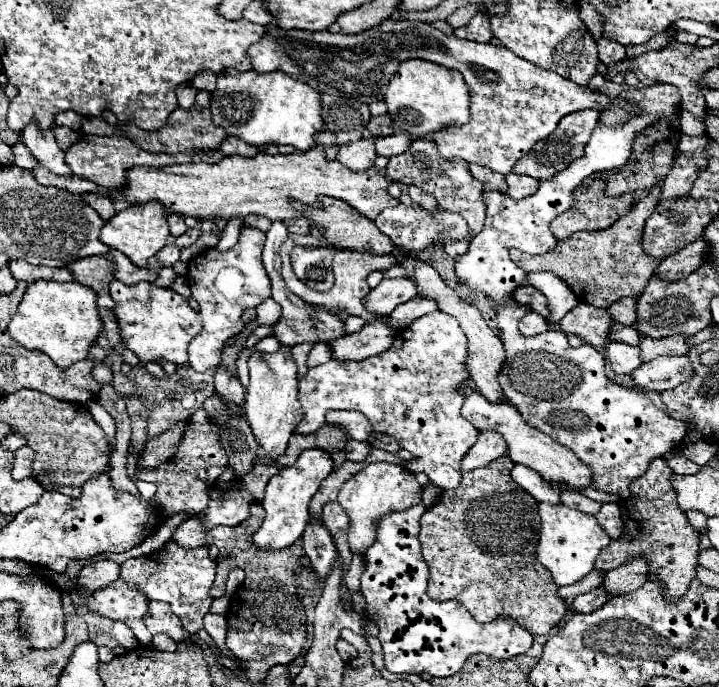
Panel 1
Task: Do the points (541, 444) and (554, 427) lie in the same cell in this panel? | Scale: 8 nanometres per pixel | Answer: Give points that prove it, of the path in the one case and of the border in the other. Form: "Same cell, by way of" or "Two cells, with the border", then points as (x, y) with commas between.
Two cells, with the border (525, 420), (531, 427), (535, 427), (535, 429), (542, 431), (545, 435), (556, 439), (561, 445), (565, 445), (571, 451)

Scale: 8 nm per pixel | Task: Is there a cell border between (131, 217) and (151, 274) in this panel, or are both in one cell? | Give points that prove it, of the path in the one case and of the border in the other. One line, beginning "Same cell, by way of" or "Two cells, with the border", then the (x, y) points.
Two cells, with the border (110, 250), (120, 251), (137, 267), (148, 266), (150, 258), (156, 256)

